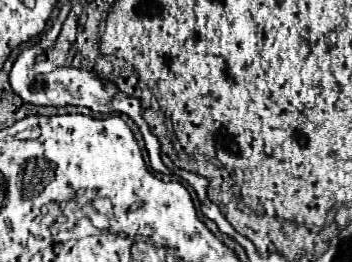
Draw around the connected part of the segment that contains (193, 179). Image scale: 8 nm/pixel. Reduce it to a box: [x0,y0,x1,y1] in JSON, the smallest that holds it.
[181,170,209,202]

